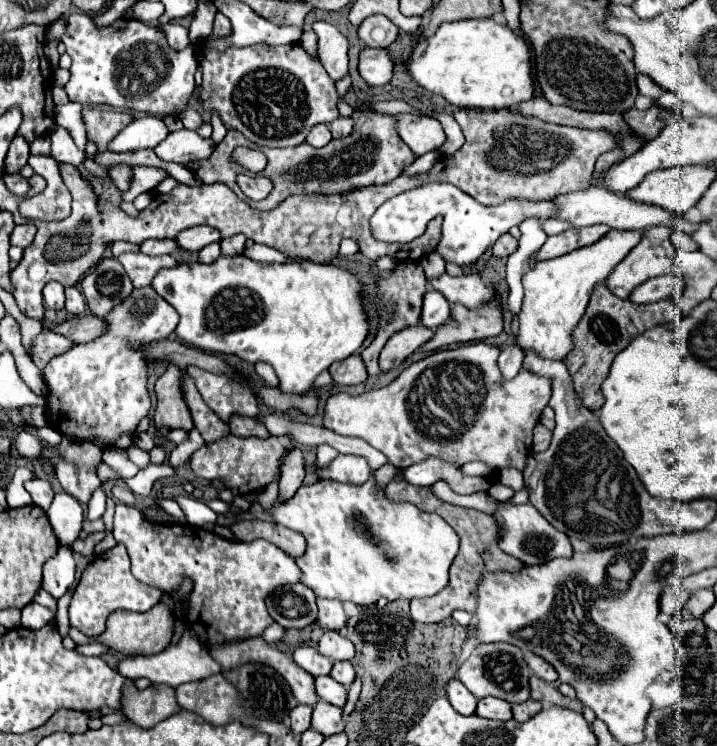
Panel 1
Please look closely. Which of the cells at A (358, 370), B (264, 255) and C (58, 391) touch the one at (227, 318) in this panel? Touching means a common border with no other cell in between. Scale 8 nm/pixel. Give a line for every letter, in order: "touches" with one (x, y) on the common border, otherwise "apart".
A: touches (340, 360)
B: touches (263, 261)
C: touches (168, 303)

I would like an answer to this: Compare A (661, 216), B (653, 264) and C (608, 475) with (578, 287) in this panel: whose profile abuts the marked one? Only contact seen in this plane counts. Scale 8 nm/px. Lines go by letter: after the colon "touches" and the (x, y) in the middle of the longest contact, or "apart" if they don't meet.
A: touches (626, 230)
B: touches (625, 257)
C: touches (541, 357)

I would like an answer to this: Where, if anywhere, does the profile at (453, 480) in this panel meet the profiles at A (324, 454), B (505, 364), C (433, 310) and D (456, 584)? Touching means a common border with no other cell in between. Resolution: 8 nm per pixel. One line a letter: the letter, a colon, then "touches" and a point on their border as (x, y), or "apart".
A: apart
B: apart
C: apart
D: touches (414, 484)

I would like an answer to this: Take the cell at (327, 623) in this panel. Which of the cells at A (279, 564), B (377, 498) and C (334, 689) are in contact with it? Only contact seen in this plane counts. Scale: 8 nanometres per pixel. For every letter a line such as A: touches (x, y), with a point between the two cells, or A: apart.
A: apart
B: touches (332, 598)
C: apart

